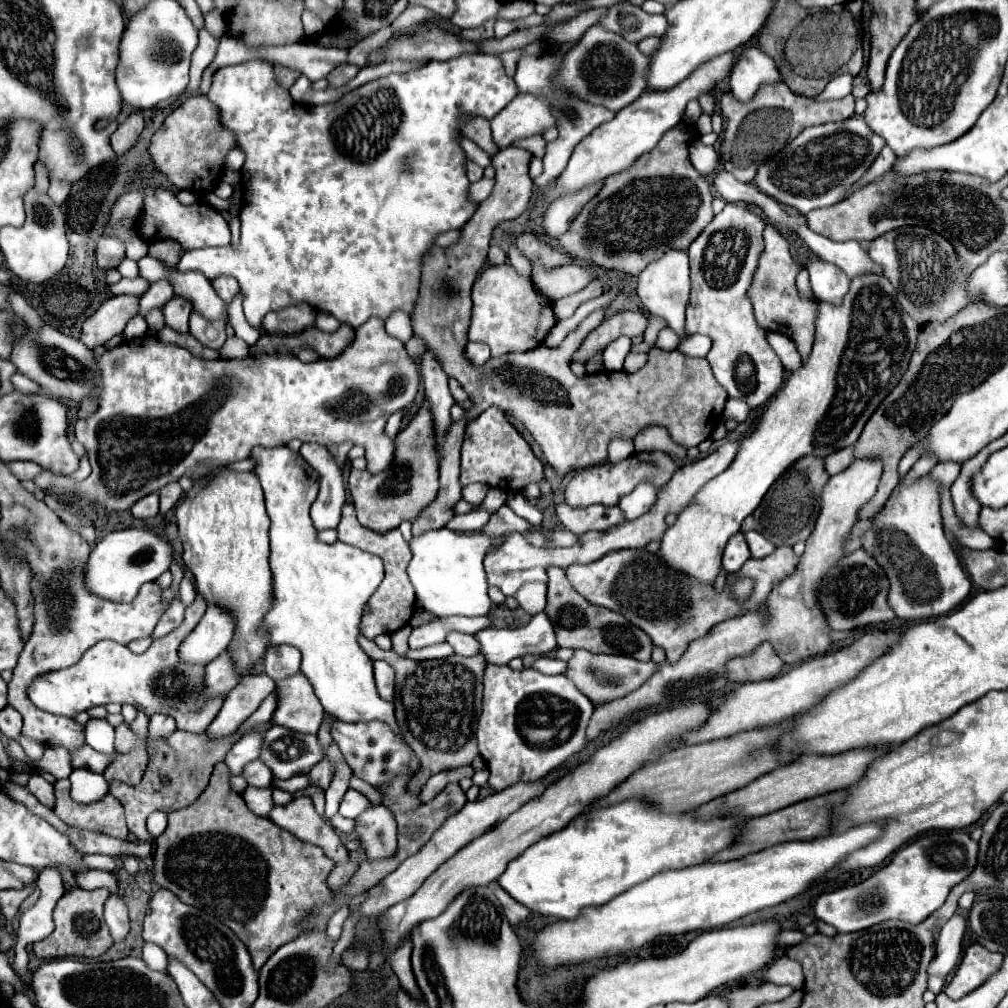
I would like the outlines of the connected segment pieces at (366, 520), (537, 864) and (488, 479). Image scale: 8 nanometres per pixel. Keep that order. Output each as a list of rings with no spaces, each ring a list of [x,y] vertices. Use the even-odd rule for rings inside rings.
[[[426,402],[418,410],[414,420],[398,434],[396,442],[396,460],[386,472],[370,474],[368,470],[350,470],[348,488],[354,500],[358,522],[372,532],[390,532],[404,520],[416,520],[418,514],[438,496],[438,456],[434,450],[432,420]]]
[[[626,800],[618,806],[586,812],[584,816],[574,818],[560,832],[554,832],[550,838],[546,836],[538,840],[508,864],[506,872],[498,878],[498,884],[516,902],[532,912],[556,916],[560,920],[574,920],[584,908],[608,904],[614,896],[652,878],[658,872],[702,864],[706,858],[732,844],[736,836],[734,826],[738,826],[738,822],[742,822],[742,818],[718,818],[702,822],[686,814],[662,814],[654,808],[644,808],[640,800]]]
[[[496,406],[484,410],[478,418],[466,426],[464,444],[462,444],[462,474],[460,486],[482,482],[502,490],[522,490],[526,484],[542,478],[542,462],[534,456],[528,442],[516,432],[516,428],[506,420],[504,412]]]

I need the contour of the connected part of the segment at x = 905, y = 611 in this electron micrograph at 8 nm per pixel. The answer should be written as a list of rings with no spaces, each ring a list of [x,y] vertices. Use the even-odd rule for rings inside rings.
[[[930,478],[902,486],[900,494],[890,498],[886,508],[874,518],[876,526],[866,532],[864,550],[886,570],[890,580],[888,604],[898,618],[926,620],[942,616],[968,598],[972,584],[944,536],[938,486]]]

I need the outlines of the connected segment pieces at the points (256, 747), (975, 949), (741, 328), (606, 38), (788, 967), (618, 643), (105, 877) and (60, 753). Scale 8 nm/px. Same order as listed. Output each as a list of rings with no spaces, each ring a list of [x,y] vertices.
[[[250,732],[246,736],[242,736],[226,754],[224,762],[228,764],[232,774],[240,774],[242,768],[258,758],[258,752],[262,750],[262,736],[264,732]]]
[[[970,942],[970,946],[964,952],[964,958],[952,978],[952,982],[944,988],[944,992],[952,998],[958,1000],[984,984],[988,976],[997,972],[1003,962],[1004,956],[998,952],[990,952],[988,948],[980,946],[978,942]]]
[[[726,204],[724,210],[714,216],[714,220],[702,230],[702,234],[688,248],[692,292],[690,292],[690,304],[686,308],[686,332],[688,334],[698,332],[712,338],[712,350],[708,354],[708,362],[716,380],[726,388],[730,398],[744,398],[750,404],[750,408],[756,408],[764,404],[768,398],[772,398],[778,392],[778,388],[782,388],[784,382],[784,366],[766,340],[768,336],[766,328],[758,328],[752,314],[752,304],[746,298],[746,292],[758,268],[758,256],[762,254],[764,248],[762,240],[764,226],[766,222],[752,210],[740,204]]]
[[[590,26],[580,42],[568,54],[564,54],[562,70],[558,72],[556,84],[578,94],[590,104],[604,104],[606,108],[618,112],[644,92],[646,66],[648,56],[640,54],[636,44],[626,42],[620,34],[608,32],[600,26]]]
[[[780,956],[776,958],[772,964],[768,964],[762,970],[762,976],[766,982],[776,982],[776,984],[790,984],[792,988],[800,990],[804,986],[804,974],[802,974],[802,966],[800,962],[788,958],[788,956]]]
[[[546,568],[546,574],[548,574],[546,614],[550,622],[554,624],[560,648],[574,648],[574,650],[584,648],[584,650],[600,652],[600,654],[626,654],[642,662],[650,660],[652,640],[648,638],[646,632],[630,624],[624,616],[618,616],[618,612],[606,610],[602,606],[594,606],[586,598],[582,598],[578,592],[574,592],[562,568]]]
[[[90,870],[82,876],[78,876],[76,880],[78,880],[78,886],[82,886],[84,890],[94,890],[94,888],[108,888],[110,892],[118,890],[118,884],[112,878],[112,874],[104,872],[104,870]]]
[[[54,746],[54,748],[46,748],[42,758],[40,760],[30,760],[30,764],[36,768],[36,770],[44,770],[44,772],[50,772],[56,780],[62,780],[62,778],[68,778],[70,772],[72,772],[72,766],[70,766],[70,752],[66,752],[66,748],[60,748],[60,746]]]

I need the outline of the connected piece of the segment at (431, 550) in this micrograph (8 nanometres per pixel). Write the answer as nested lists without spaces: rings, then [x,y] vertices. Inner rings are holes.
[[[448,528],[426,532],[410,540],[412,560],[408,578],[414,586],[420,606],[440,618],[444,616],[486,616],[492,600],[488,598],[488,584],[482,560],[494,538],[486,532],[454,532]]]

